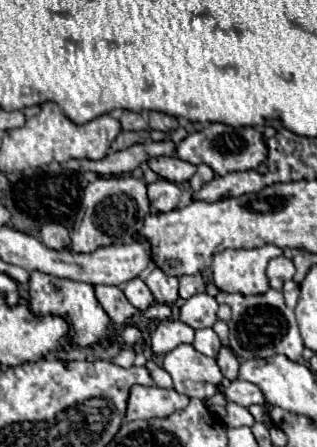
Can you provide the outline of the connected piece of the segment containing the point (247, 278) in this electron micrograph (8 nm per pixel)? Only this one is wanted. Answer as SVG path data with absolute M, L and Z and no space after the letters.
M278 246L262 248L226 248L214 256L210 266L214 274L214 284L224 292L242 292L242 294L264 294L268 286L266 264L282 256Z

